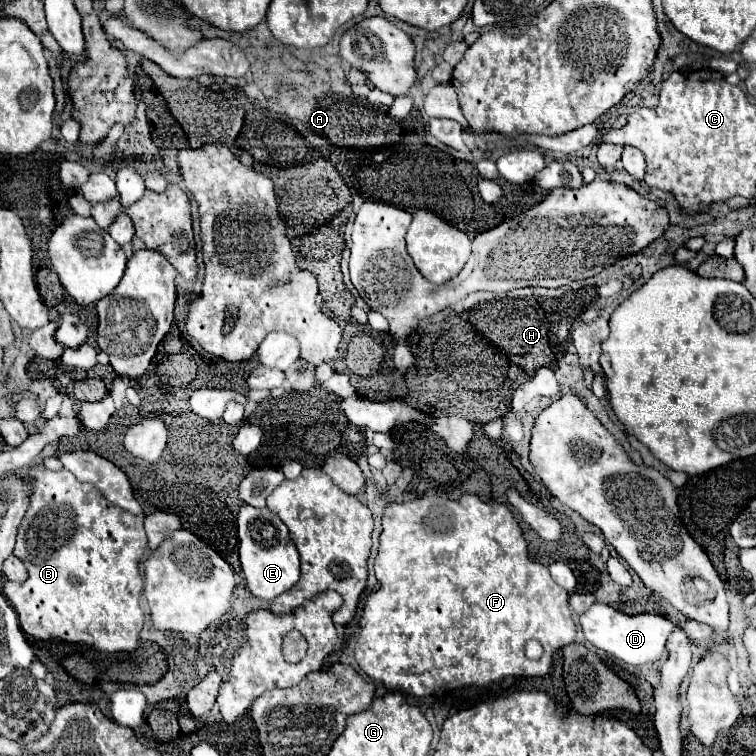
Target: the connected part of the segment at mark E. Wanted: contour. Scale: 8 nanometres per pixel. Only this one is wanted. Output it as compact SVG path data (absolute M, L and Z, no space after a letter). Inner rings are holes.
M242 504L238 512L238 538L240 538L240 566L246 578L246 586L252 596L262 600L274 600L276 596L288 592L300 578L298 550L288 536L286 524L268 508L254 508Z

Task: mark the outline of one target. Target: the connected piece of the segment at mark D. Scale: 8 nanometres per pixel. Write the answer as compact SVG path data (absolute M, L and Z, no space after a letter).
M594 604L588 612L580 616L580 624L586 632L590 632L590 644L632 666L660 660L660 656L666 652L666 638L670 634L670 620L664 616L650 612L630 616L606 604Z

